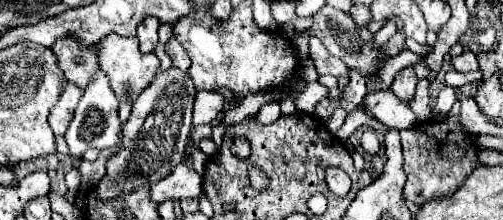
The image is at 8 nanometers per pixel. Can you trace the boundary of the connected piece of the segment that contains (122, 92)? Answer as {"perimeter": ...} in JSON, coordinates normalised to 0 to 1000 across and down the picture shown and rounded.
{"perimeter":[[[233,155],[209,164],[193,200],[193,264],[197,264],[197,309],[213,336],[229,436],[241,455],[260,455],[260,464],[276,436],[276,418],[284,418],[284,400],[292,400],[300,382],[300,364],[308,355],[308,336],[316,318],[316,264],[304,236],[280,245],[276,191],[268,164],[264,173],[249,173],[249,164],[233,164]]]}

